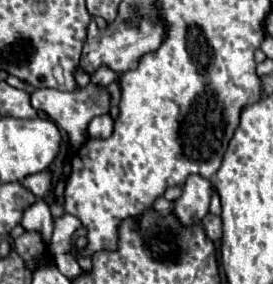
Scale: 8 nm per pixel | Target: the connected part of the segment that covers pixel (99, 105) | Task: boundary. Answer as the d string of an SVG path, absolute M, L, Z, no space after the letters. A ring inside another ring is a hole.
M87 85L85 89L77 87L73 93L65 93L59 89L37 89L31 93L31 107L37 111L43 111L53 123L57 123L61 129L65 129L69 143L72 145L71 149L77 151L85 142L83 133L91 119L95 115L109 111L109 93L105 87L97 87L97 85Z

